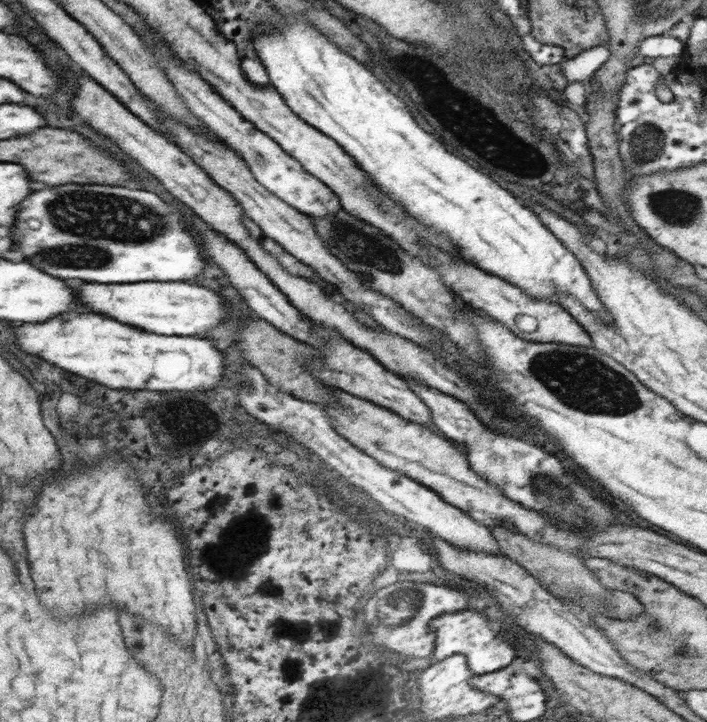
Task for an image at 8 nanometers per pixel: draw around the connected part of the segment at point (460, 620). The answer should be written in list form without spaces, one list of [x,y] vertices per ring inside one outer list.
[[[475,610],[445,612],[430,621],[429,629],[435,636],[434,658],[430,658],[429,663],[444,660],[453,654],[462,654],[472,674],[485,675],[510,665],[516,658],[516,650],[512,645],[494,637],[497,633],[495,624]]]

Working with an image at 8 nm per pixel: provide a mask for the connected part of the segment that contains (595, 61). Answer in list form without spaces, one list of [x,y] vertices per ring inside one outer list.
[[[598,45],[579,53],[572,59],[565,59],[562,63],[552,68],[551,73],[556,72],[571,82],[587,83],[602,64],[609,60],[611,52],[608,45]]]

